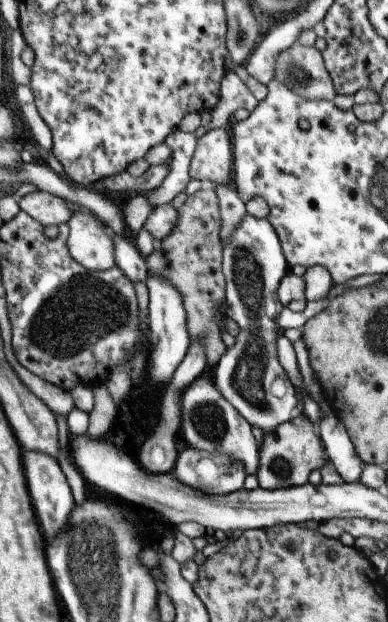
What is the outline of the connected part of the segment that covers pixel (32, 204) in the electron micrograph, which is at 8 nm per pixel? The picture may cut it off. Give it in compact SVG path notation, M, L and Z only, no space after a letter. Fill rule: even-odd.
M39 190L21 196L16 203L21 211L43 226L66 223L72 215L63 199Z

